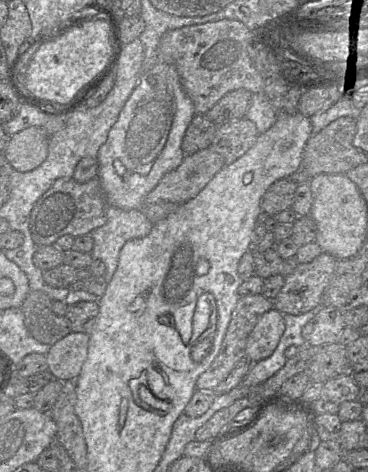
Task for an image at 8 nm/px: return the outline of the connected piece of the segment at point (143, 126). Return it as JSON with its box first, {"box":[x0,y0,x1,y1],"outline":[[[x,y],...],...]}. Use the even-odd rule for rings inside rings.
{"box":[97,62,195,210],"outline":[[[157,62],[151,69],[142,72],[117,121],[111,127],[106,142],[98,150],[97,178],[108,205],[124,210],[143,208],[146,195],[156,187],[165,174],[182,163],[185,155],[181,144],[195,114],[194,104],[184,91],[179,74],[173,65]]]}

